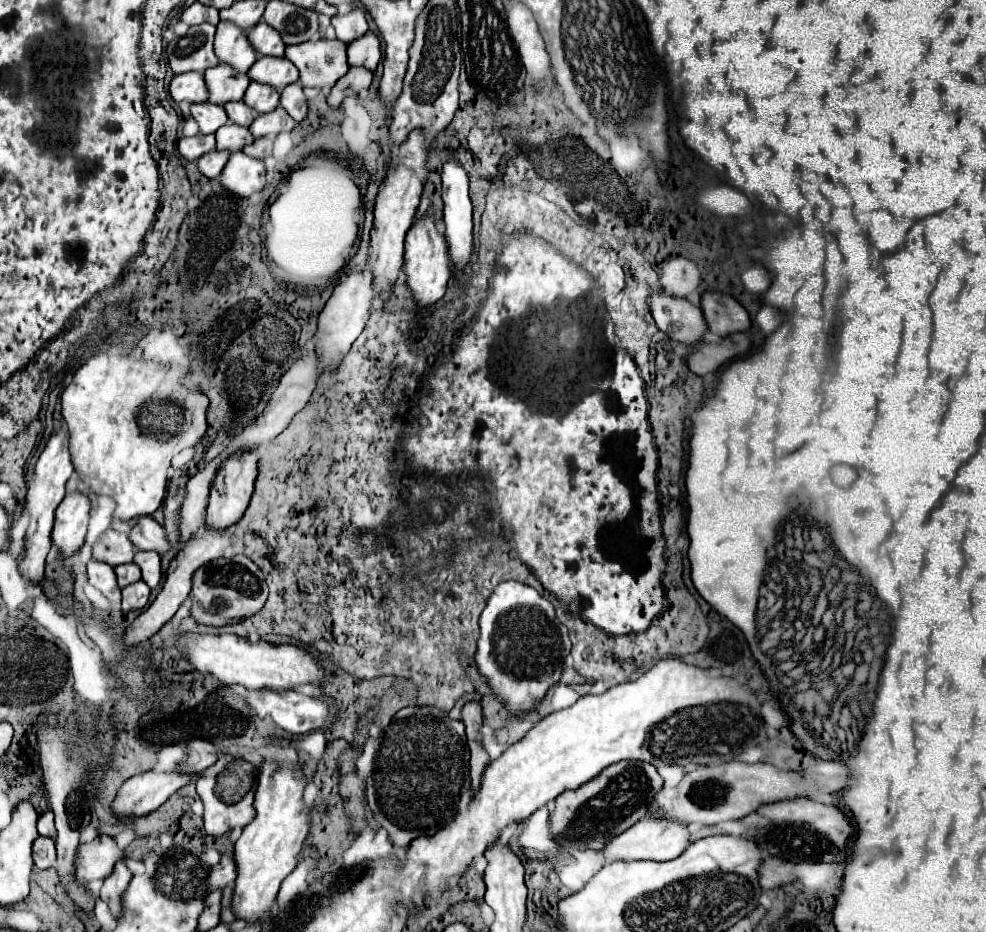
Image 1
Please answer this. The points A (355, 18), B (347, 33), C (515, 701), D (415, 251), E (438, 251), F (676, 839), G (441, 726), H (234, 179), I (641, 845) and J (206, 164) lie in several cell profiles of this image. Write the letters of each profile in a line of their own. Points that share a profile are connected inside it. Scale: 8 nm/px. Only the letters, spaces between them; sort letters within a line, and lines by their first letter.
A B
C
D E
F I
G
H
J

